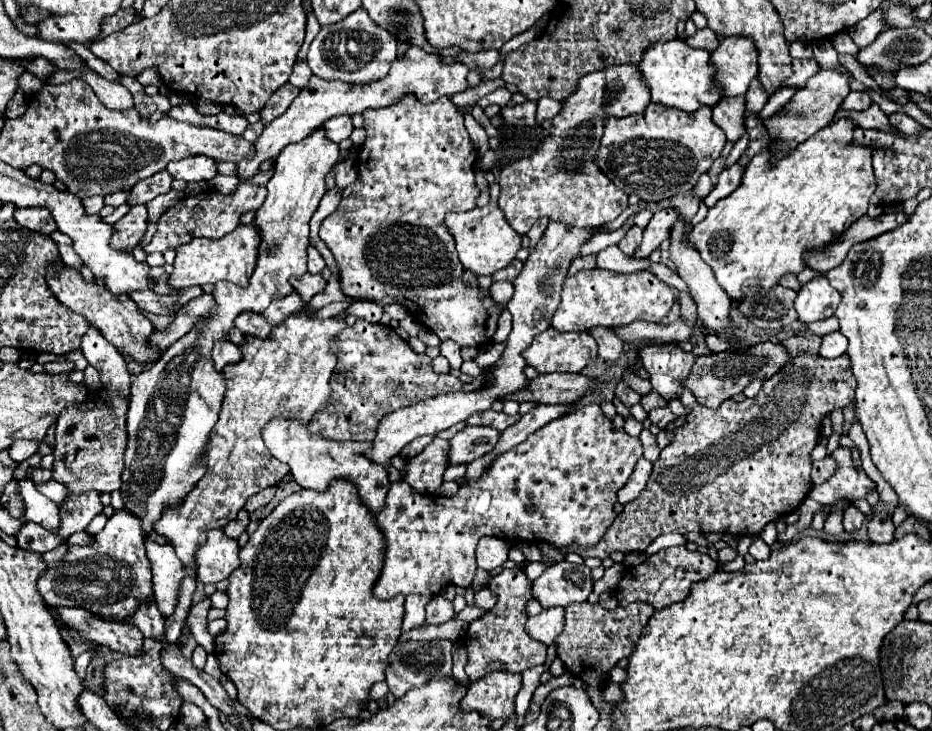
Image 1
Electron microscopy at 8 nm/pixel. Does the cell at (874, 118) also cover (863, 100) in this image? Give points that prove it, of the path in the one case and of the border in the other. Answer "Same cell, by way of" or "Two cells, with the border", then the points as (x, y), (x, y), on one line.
Two cells, with the border (840, 109), (862, 112), (863, 110), (867, 110), (867, 108), (870, 108), (871, 104), (874, 103)

